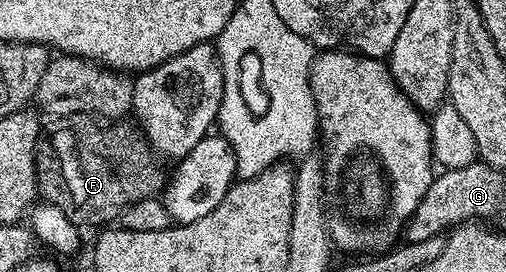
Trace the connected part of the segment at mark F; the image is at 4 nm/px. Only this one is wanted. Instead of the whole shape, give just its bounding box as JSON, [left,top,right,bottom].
[35,119,169,226]

